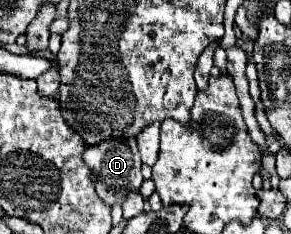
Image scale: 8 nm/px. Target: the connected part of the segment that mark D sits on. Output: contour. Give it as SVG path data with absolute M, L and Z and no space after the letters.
M114 139L114 141L98 143L94 147L86 147L86 151L84 151L84 163L92 171L92 179L94 179L98 197L104 203L108 203L108 205L124 203L124 199L130 193L138 193L140 191L140 185L144 181L144 177L140 173L142 161L140 161L136 139Z

